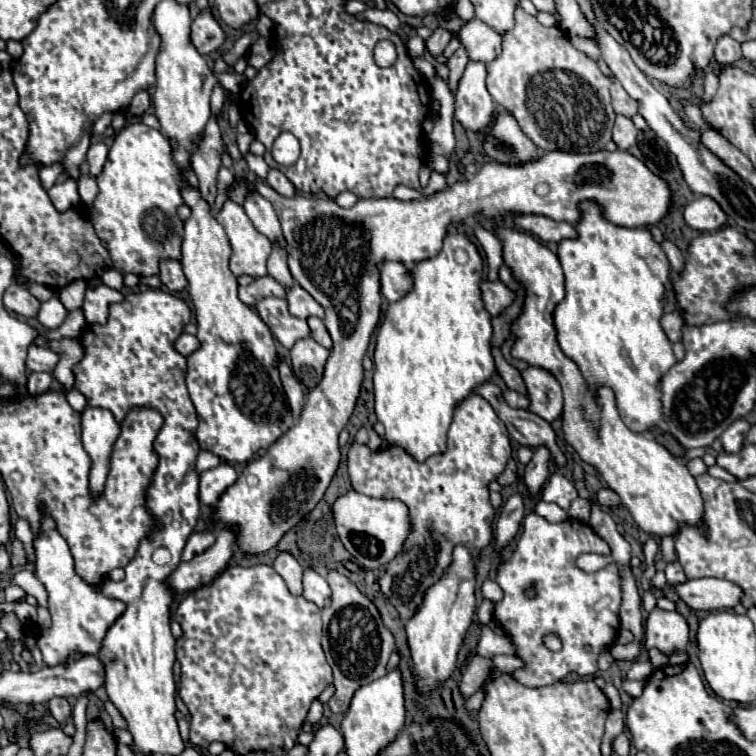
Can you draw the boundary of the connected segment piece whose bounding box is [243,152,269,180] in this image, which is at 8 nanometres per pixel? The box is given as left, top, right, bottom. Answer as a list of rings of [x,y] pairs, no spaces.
[[[247,152],[243,158],[247,160],[247,166],[249,166],[249,168],[259,176],[259,178],[265,180],[265,176],[267,176],[267,172],[269,172],[269,166],[265,164],[265,160],[259,158],[259,156],[253,156],[251,152]]]

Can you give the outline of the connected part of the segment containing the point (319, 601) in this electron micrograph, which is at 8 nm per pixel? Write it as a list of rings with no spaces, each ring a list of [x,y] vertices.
[[[313,568],[303,570],[303,596],[319,608],[325,608],[331,602],[331,588],[327,580],[319,576]]]

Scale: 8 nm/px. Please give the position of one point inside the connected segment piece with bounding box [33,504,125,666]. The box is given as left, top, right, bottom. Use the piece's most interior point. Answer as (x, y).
(81, 616)

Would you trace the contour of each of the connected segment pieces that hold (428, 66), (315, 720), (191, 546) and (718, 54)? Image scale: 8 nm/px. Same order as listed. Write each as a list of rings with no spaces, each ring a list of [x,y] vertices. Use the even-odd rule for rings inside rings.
[[[419,56],[419,58],[415,58],[415,68],[425,76],[425,78],[433,78],[435,76],[435,66],[431,64],[431,62],[427,62],[423,56]]]
[[[313,702],[309,712],[307,712],[307,718],[305,718],[305,724],[319,724],[321,722],[321,716],[323,716],[323,704],[321,702]]]
[[[205,530],[205,532],[193,532],[185,544],[183,550],[183,560],[191,560],[193,556],[205,552],[209,546],[215,544],[215,532],[213,530]]]
[[[721,36],[715,46],[715,60],[719,66],[731,66],[741,60],[741,44],[735,42],[731,36]]]

